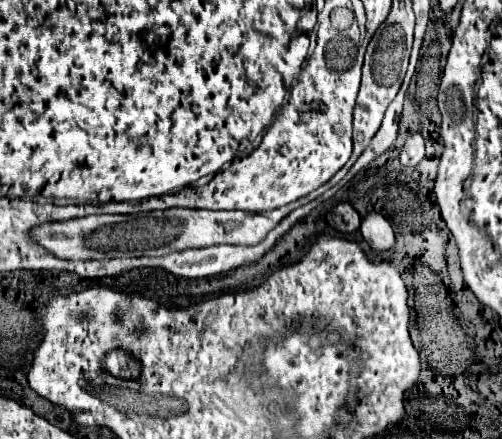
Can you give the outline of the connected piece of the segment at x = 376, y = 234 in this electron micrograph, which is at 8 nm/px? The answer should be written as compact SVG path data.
M369 212L363 220L361 220L361 226L359 226L359 232L361 236L365 238L365 242L377 250L377 252L383 252L383 250L389 250L393 244L395 244L395 234L393 234L393 228L391 224L387 222L387 218L379 212Z

